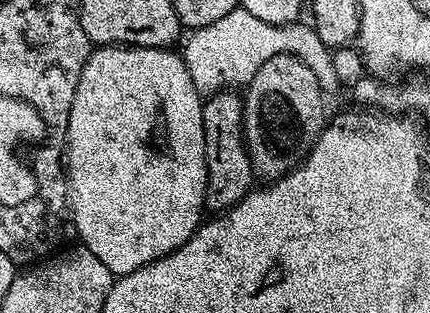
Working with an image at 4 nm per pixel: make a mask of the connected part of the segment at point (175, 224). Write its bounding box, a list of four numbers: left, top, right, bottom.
[66,46,206,278]

